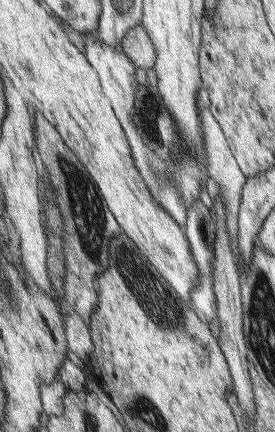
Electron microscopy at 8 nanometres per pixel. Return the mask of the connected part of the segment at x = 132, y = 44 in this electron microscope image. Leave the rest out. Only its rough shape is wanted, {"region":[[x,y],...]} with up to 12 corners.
{"region":[[143,24],[122,42],[136,68],[155,68],[156,47]]}

